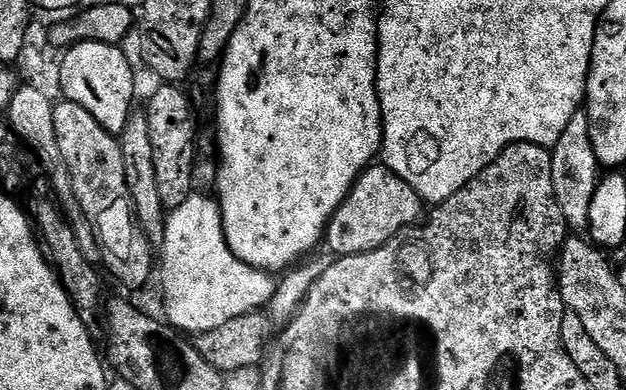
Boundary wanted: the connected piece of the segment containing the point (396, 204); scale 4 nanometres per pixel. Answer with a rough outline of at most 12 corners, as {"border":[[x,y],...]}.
{"border":[[371,165],[326,226],[335,256],[380,249],[424,200]]}

